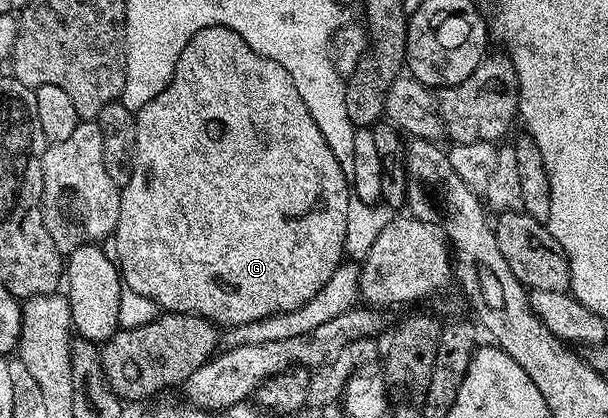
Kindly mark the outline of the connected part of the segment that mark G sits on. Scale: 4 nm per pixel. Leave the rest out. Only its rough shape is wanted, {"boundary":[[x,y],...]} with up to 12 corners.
{"boundary":[[231,28],[136,111],[111,242],[240,328],[346,257],[351,182]]}

